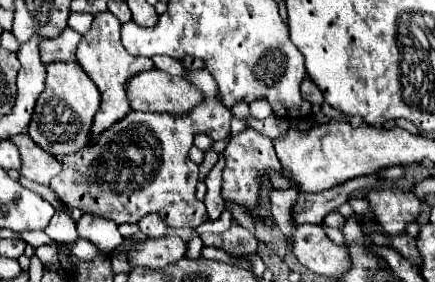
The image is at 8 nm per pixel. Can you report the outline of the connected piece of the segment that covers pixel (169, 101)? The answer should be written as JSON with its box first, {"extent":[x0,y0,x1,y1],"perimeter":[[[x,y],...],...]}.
{"extent":[129,69,203,117],"perimeter":[[[151,69],[129,81],[129,99],[135,111],[171,113],[185,117],[191,109],[203,103],[203,93],[183,77],[173,77],[165,71]]]}

